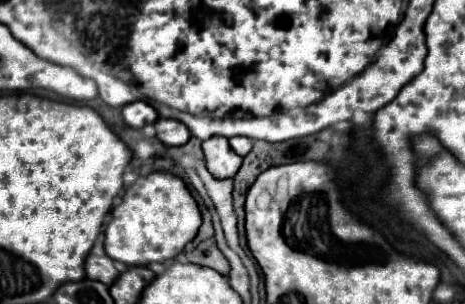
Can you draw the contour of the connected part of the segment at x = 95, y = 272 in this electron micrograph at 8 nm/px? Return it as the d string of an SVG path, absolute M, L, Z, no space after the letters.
M96 241L92 251L89 253L87 261L85 261L85 273L87 273L89 279L101 281L107 287L119 275L117 269L113 267L113 259L107 257L101 241Z

